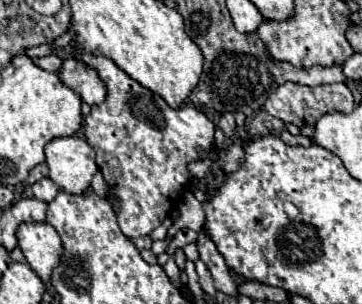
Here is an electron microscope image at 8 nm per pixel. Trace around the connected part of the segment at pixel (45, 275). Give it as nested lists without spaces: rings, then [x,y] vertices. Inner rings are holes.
[[[24,223],[16,231],[18,245],[34,269],[34,273],[48,283],[56,259],[60,259],[60,235],[48,223]]]

